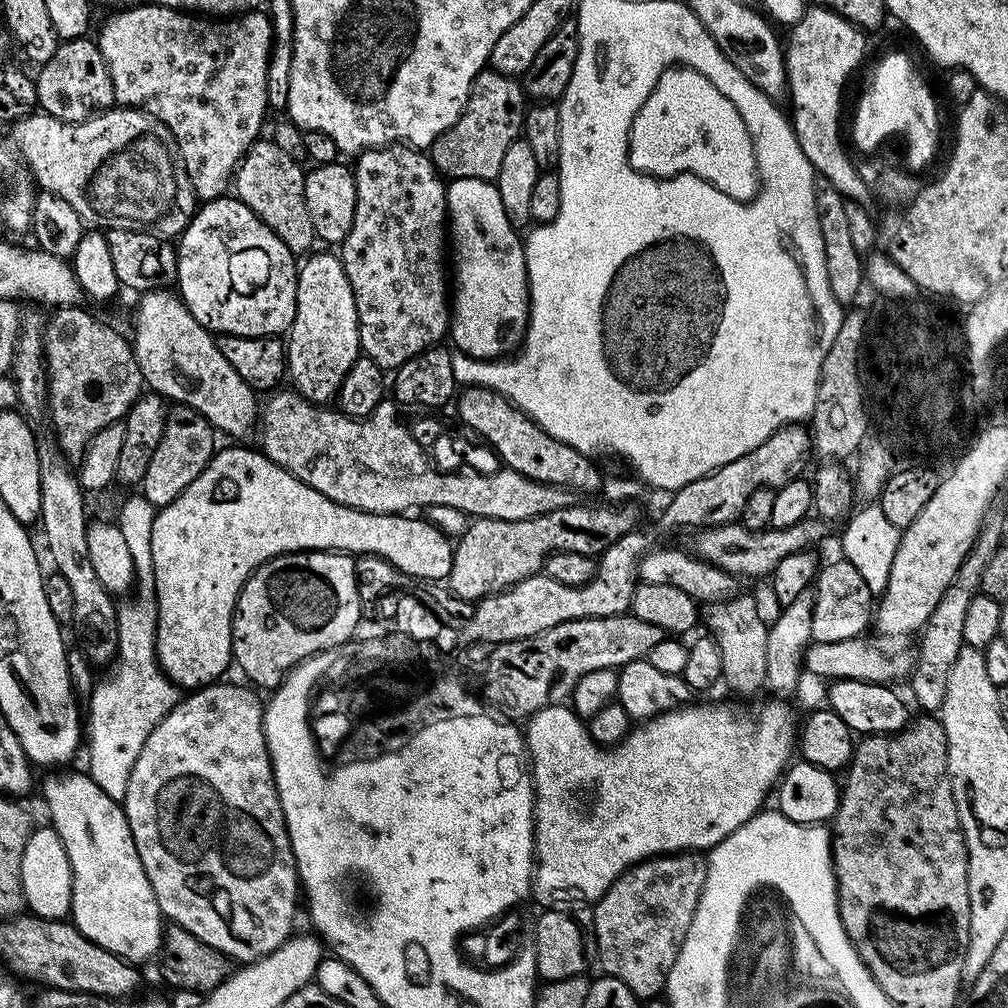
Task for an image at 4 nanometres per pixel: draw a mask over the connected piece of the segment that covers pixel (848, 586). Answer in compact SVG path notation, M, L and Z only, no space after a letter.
M845 558L821 567L814 581L812 639L815 642L846 642L865 635L874 620L874 595L859 571Z

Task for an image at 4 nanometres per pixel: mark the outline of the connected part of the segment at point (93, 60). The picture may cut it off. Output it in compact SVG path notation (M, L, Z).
M95 39L65 40L54 50L50 62L39 65L35 73L36 103L39 111L71 124L80 124L116 104L114 86Z

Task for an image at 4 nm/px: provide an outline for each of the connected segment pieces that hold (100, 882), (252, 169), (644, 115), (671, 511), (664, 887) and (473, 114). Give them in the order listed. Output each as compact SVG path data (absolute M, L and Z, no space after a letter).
M60 770L57 776L48 776L44 780L44 800L48 803L48 816L50 819L50 827L58 834L58 838L62 838L62 846L66 846L66 858L70 858L70 870L72 871L72 911L70 913L71 923L76 925L81 934L86 938L90 938L90 942L94 942L98 946L102 946L102 950L110 950L110 954L114 954L118 958L127 960L137 966L143 965L143 960L148 960L151 956L155 957L160 951L160 945L164 938L165 921L160 914L160 907L154 898L154 890L150 886L150 882L146 878L146 870L142 870L142 858L138 858L138 850L134 846L134 838L130 834L130 826L128 819L124 813L121 801L110 798L110 794L106 794L106 790L102 790L102 786L98 786L92 781L91 775L80 772L64 772L68 770Z
M261 138L252 145L249 152L240 161L234 177L234 195L241 200L294 254L307 253L316 240L314 222L310 218L310 210L306 210L306 190L304 189L305 169L301 161L290 158L283 150L273 144L271 139Z
M673 66L660 76L628 131L628 162L646 176L697 176L735 200L750 201L760 191L754 146L742 114L693 68Z
M803 423L785 424L770 438L766 438L754 450L742 454L742 458L734 458L734 462L726 462L726 466L715 468L702 478L694 478L694 482L686 482L686 486L675 489L664 508L660 520L668 528L688 528L699 530L713 528L719 524L730 524L739 521L742 510L746 506L750 494L759 488L781 488L786 482L797 479L804 468L804 459L813 447L811 431Z
M673 854L671 856L654 856L651 860L644 860L641 864L636 864L633 868L623 872L622 875L611 884L606 890L606 894L595 901L594 911L592 912L592 921L594 922L594 934L596 935L596 943L594 945L594 956L600 959L599 971L606 976L613 976L622 982L626 982L626 986L630 986L630 990L636 995L637 1000L647 1002L653 998L659 997L665 991L668 975L674 966L674 962L680 953L682 942L686 938L686 934L690 930L690 922L694 918L694 910L698 906L698 898L702 894L702 886L706 878L706 864L699 855L696 854Z
M491 70L479 72L458 122L432 143L432 165L449 181L474 178L494 182L510 142L521 139L525 111L524 86L517 77Z

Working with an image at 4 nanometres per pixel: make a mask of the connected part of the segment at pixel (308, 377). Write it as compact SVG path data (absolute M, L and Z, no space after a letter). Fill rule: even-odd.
M332 250L324 251L328 252L313 251L307 257L309 260L299 265L294 322L286 333L287 379L292 379L291 387L305 400L317 406L331 405L339 397L350 366L362 355L358 310L350 278L346 278L339 255Z

